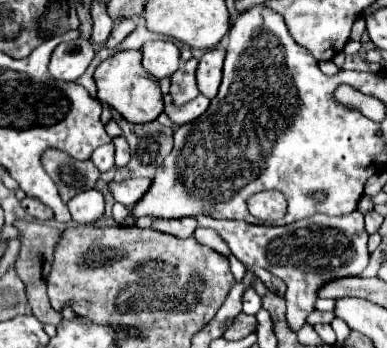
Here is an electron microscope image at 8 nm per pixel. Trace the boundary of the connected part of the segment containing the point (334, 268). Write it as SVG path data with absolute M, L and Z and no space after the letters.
M357 210L353 214L337 218L315 214L313 218L303 218L279 228L255 226L243 220L217 220L205 214L197 216L197 220L199 226L213 228L227 242L235 258L245 264L245 268L265 268L287 284L287 322L293 332L297 332L305 324L305 318L313 312L315 300L319 298L317 292L325 284L337 278L361 276L369 262L369 236L363 226L363 214Z

